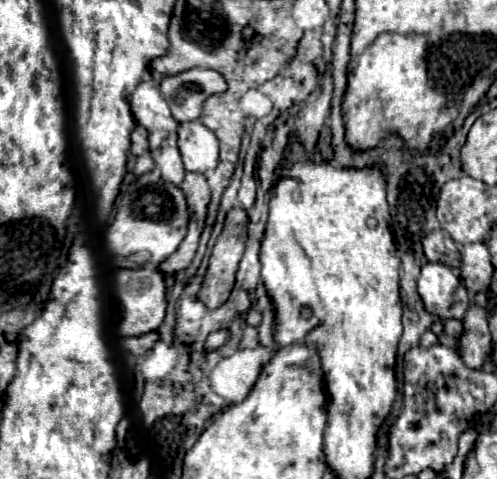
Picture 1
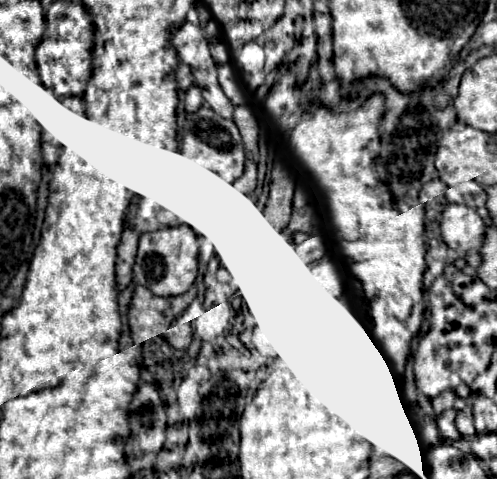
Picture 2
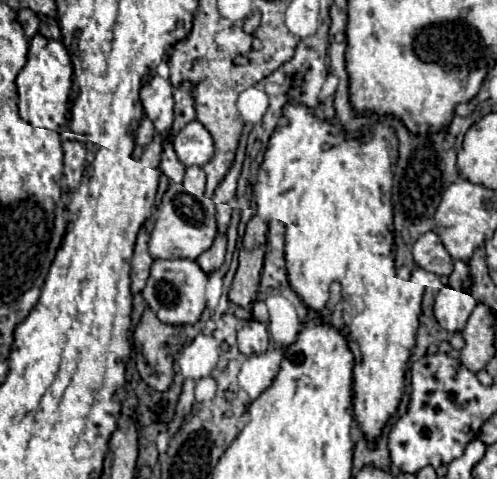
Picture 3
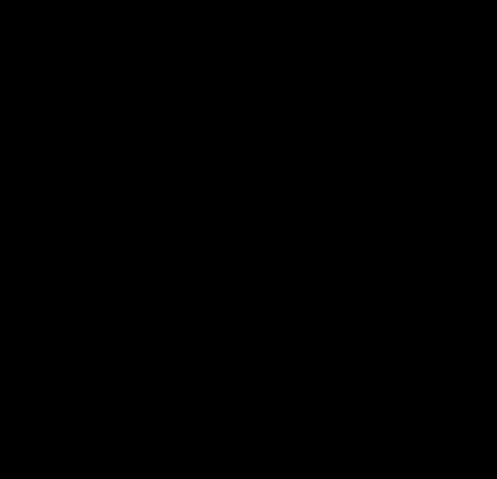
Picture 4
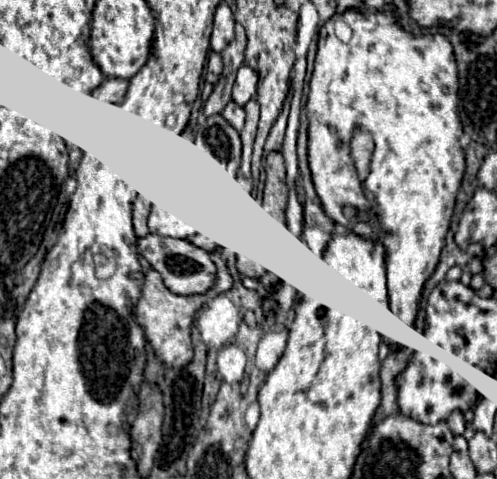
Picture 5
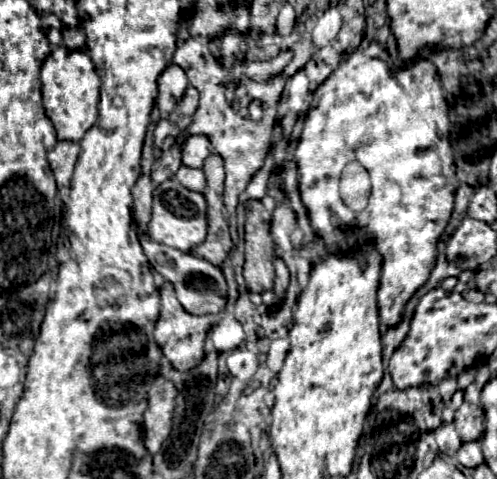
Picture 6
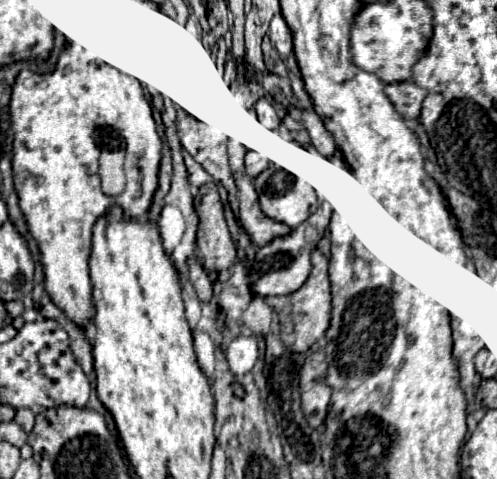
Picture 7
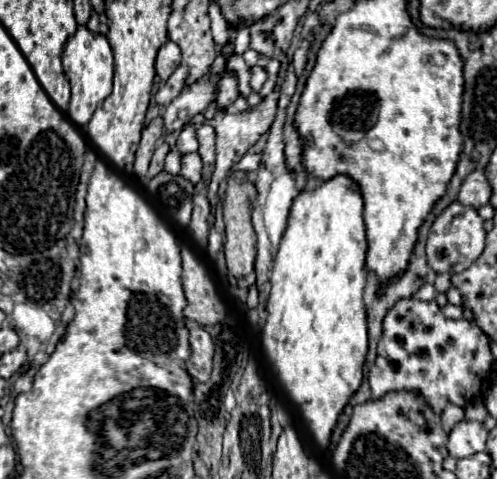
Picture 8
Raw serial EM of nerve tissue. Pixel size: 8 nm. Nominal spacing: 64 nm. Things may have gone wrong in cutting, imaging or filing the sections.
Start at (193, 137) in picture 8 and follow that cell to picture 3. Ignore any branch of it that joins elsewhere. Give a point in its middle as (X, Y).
(194, 144)

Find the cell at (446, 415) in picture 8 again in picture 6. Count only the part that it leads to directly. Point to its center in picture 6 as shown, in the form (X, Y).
(448, 389)

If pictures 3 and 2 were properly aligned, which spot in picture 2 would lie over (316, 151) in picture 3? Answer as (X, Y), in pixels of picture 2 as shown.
(304, 112)

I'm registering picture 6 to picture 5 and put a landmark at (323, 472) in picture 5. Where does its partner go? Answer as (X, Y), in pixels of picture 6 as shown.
(338, 447)

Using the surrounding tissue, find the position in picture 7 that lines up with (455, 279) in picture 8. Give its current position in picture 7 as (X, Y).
(6, 306)

